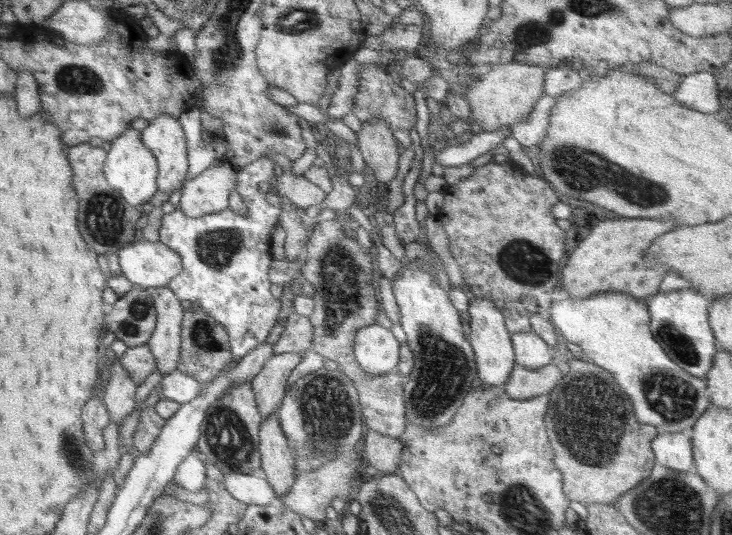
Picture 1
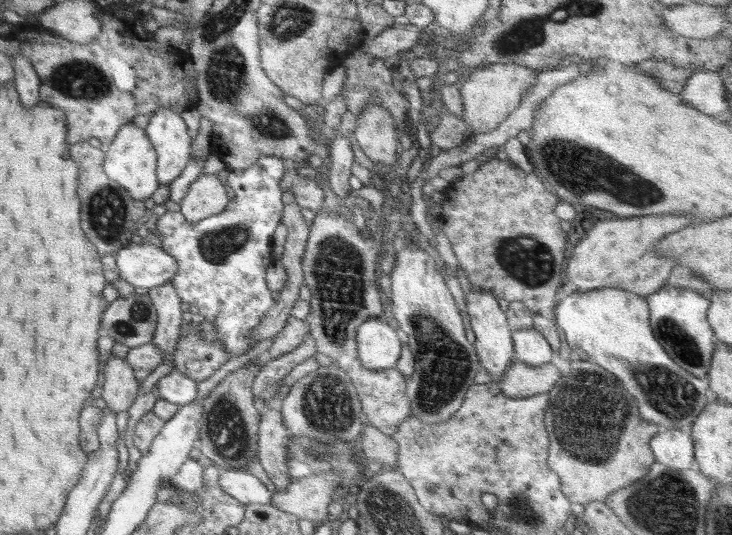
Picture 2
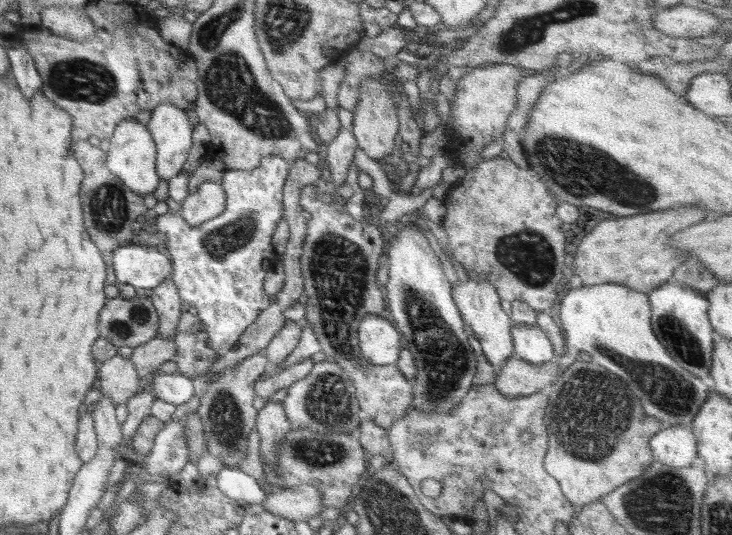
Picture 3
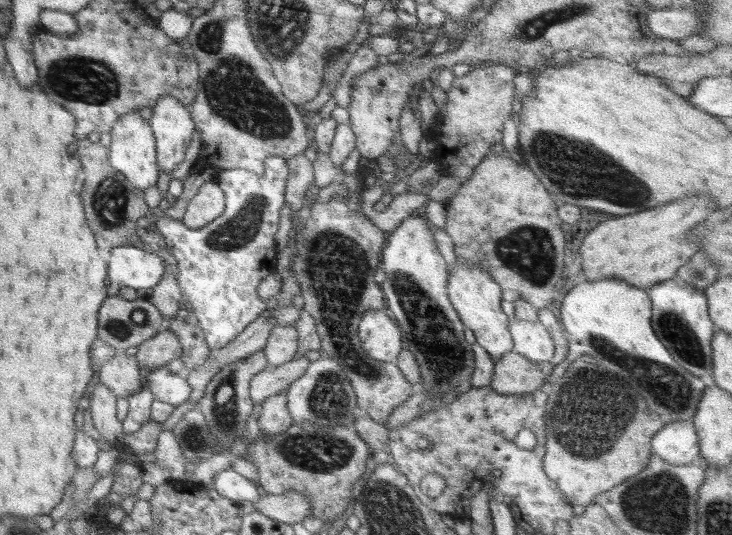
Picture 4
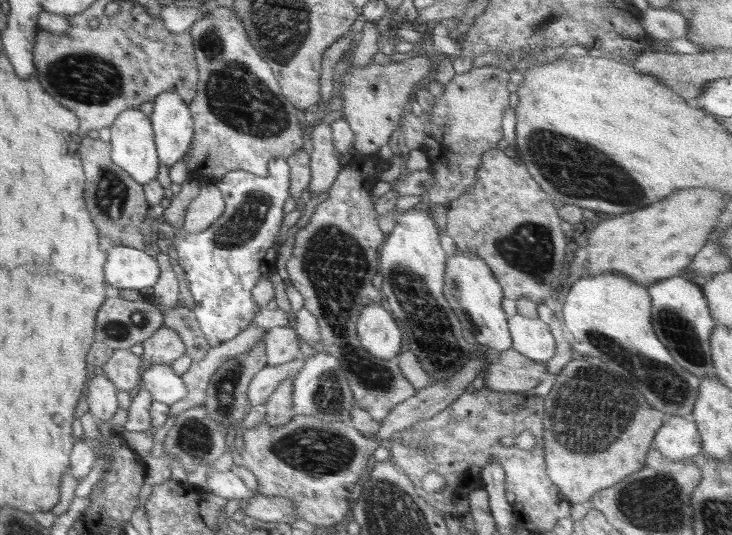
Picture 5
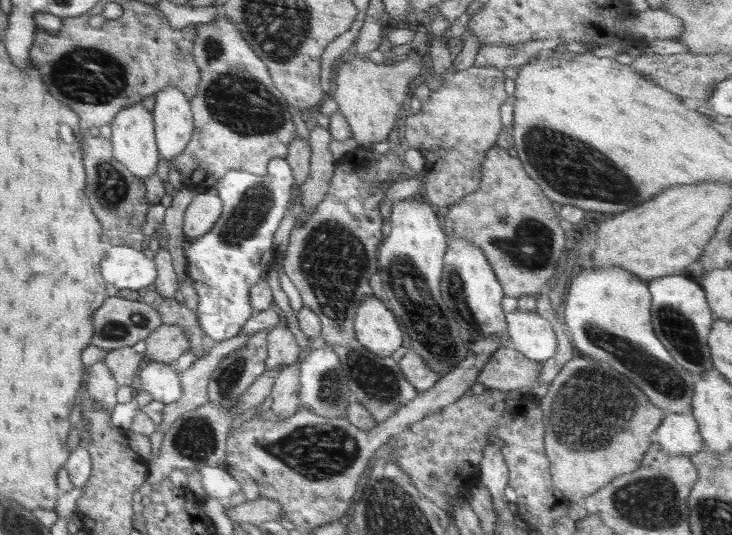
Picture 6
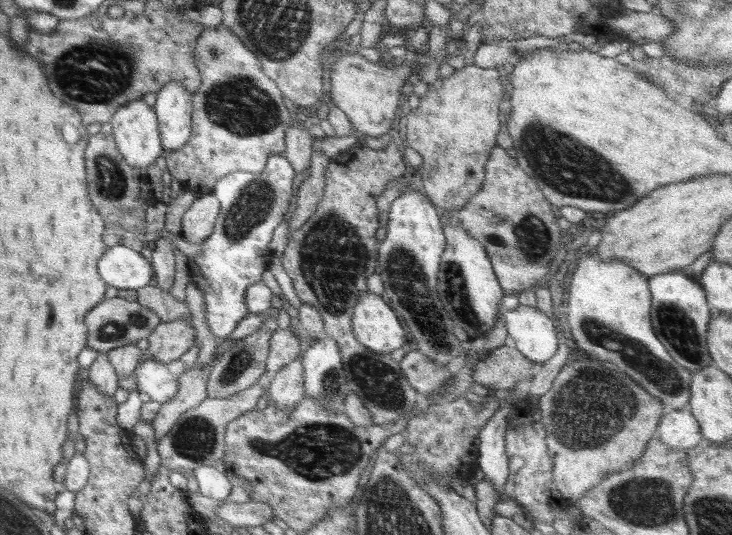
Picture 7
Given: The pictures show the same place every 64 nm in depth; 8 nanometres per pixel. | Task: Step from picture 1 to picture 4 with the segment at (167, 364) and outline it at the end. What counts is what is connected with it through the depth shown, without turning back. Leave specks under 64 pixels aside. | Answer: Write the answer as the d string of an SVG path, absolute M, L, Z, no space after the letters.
M171 271L164 274L162 280L152 287L152 295L148 298L149 302L160 312L165 326L176 317L176 312L180 310L181 299L183 299L182 292Z

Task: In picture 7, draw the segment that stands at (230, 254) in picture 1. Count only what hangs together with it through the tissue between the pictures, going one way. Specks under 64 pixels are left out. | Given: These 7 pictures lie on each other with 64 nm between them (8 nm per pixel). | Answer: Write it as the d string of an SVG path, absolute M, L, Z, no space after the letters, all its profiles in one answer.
M283 153L273 154L268 157L264 170L259 173L236 171L217 180L214 185L213 194L220 203L213 234L210 234L206 241L202 243L202 252L195 258L190 258L188 268L191 283L202 292L204 296L204 316L208 328L217 338L227 338L240 322L240 319L248 316L246 309L246 290L251 284L261 281L262 274L268 270L273 254L269 249L273 232L276 227L284 220L284 215L288 212L290 201L296 194L292 190L295 170L288 162Z

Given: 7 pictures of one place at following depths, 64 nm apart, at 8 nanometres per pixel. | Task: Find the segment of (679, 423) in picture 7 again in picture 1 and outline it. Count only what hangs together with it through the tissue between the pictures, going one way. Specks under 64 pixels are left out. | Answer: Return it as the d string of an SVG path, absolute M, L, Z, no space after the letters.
M689 432L659 433L651 440L655 462L677 471L693 471L692 439Z

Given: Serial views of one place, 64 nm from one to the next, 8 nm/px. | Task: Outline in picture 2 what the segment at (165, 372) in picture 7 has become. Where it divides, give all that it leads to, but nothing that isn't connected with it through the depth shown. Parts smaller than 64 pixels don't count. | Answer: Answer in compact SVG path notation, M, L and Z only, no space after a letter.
M178 370L164 376L158 384L157 389L162 399L184 405L196 398L198 382L186 377Z

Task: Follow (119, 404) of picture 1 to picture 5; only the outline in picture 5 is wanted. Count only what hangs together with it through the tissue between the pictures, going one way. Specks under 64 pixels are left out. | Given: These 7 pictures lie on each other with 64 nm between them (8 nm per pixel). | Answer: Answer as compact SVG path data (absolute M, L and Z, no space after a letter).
M113 349L110 358L102 366L104 376L117 390L134 392L142 380L143 360L130 349Z

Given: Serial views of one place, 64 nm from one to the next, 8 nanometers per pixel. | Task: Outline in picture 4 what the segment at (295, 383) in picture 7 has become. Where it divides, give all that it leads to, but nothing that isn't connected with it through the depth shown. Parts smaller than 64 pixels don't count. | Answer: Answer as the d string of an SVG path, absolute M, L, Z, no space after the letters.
M284 389L274 393L261 404L262 412L257 419L260 434L276 436L294 424L287 409L287 402L287 389Z

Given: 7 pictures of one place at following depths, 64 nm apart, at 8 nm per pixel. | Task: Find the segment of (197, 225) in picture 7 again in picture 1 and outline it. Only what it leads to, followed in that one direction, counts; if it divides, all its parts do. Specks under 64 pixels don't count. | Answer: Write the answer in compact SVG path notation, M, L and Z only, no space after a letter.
M219 159L198 176L184 182L179 209L191 219L228 208L230 190L235 190L238 168Z

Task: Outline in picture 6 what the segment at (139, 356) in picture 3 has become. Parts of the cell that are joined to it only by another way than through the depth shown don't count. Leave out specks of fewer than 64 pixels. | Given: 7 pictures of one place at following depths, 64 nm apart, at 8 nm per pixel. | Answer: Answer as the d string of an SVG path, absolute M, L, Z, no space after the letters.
M162 323L145 338L145 361L170 364L189 350L189 340L183 328Z

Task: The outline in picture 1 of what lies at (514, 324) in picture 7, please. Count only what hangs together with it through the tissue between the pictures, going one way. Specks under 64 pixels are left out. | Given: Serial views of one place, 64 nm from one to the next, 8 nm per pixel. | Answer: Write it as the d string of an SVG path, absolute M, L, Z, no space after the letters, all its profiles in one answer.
M522 331L511 334L515 352L515 364L528 369L538 369L551 361L552 352L548 343L534 331Z

